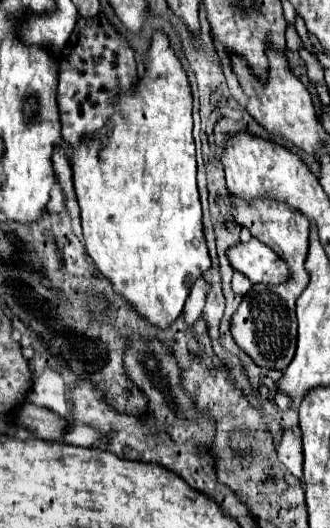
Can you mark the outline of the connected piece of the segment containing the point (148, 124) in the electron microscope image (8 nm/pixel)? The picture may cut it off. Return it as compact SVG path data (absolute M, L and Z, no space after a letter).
M156 33L152 37L150 55L148 55L148 63L146 63L146 75L134 85L134 95L122 97L116 103L116 113L112 115L112 123L108 127L104 127L94 137L94 141L78 145L78 147L68 147L68 157L70 157L70 163L72 163L72 171L74 171L74 189L76 189L76 197L78 197L78 203L80 203L82 231L84 231L84 243L86 243L88 255L94 259L98 271L110 281L116 295L126 299L134 307L134 311L142 319L152 323L154 327L168 329L180 317L182 307L184 307L184 303L190 295L192 285L210 271L212 263L210 263L210 255L208 255L206 237L204 237L204 231L202 231L200 195L198 195L198 187L196 187L196 153L194 153L194 139L192 139L192 93L190 93L190 83L188 83L188 77L186 77L186 73L184 73L184 69L178 61L178 57L170 49L170 43L168 43L166 35Z

